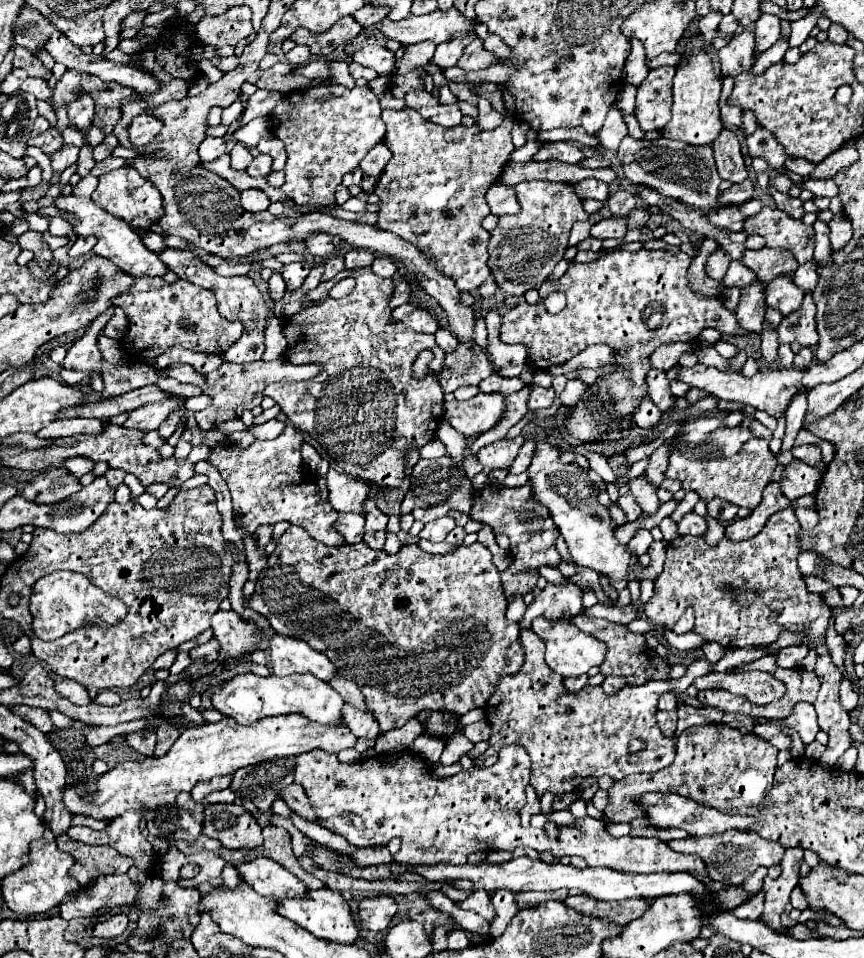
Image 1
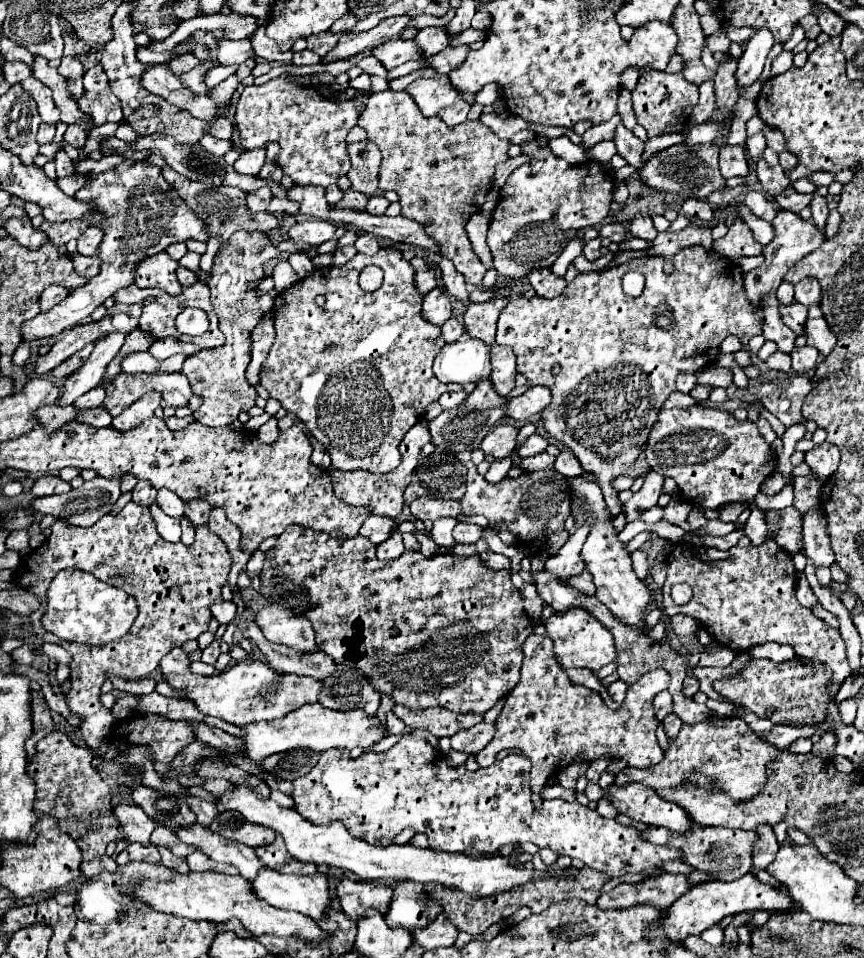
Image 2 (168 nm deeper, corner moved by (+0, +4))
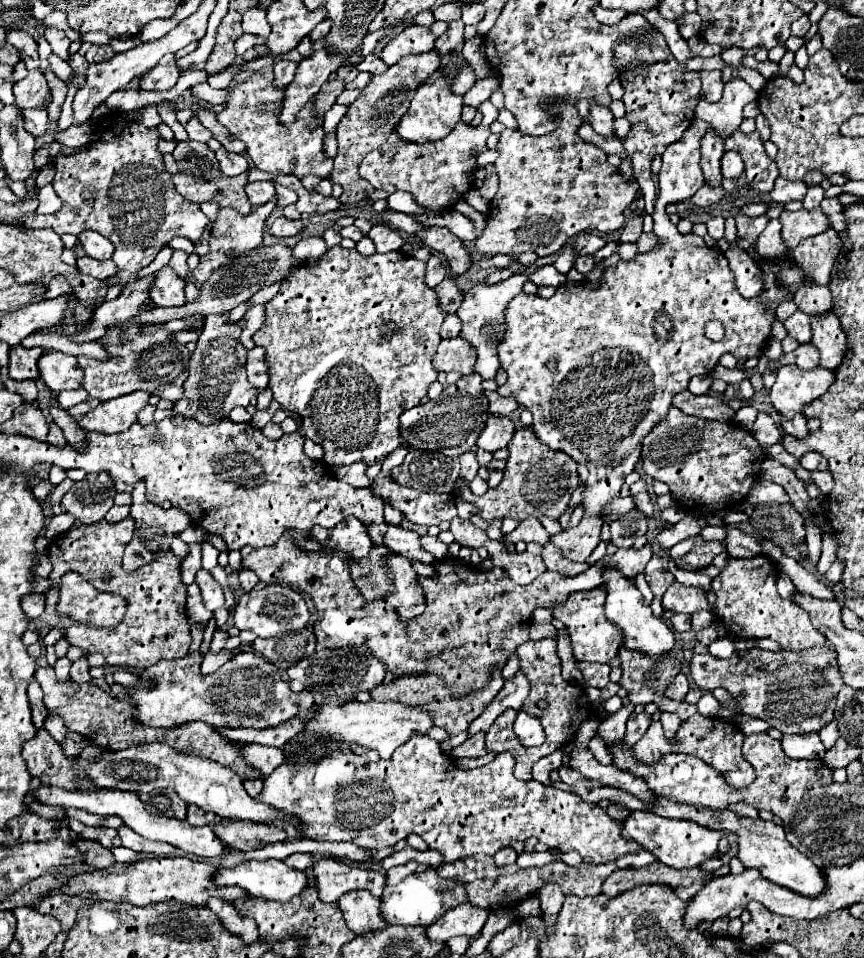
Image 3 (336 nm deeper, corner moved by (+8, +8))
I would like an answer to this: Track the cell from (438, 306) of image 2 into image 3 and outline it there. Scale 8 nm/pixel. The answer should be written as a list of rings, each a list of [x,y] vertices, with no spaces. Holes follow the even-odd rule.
[[[446,278],[442,284],[438,284],[436,292],[440,298],[440,306],[444,306],[444,310],[448,314],[456,312],[460,308],[460,302],[464,300],[464,292],[458,288],[454,278]]]

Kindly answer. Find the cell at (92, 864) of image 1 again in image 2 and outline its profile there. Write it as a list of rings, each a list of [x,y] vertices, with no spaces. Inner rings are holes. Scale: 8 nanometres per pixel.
[[[50,732],[36,744],[36,758],[28,766],[28,774],[36,782],[36,814],[54,814],[62,826],[60,830],[74,838],[82,850],[80,870],[88,878],[118,868],[116,860],[106,854],[106,846],[122,832],[120,824],[110,816],[110,788],[92,768],[90,760],[92,752],[88,748],[78,748],[64,732]]]

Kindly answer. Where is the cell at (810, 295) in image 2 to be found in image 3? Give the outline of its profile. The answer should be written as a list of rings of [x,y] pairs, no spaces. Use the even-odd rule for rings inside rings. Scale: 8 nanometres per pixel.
[[[818,284],[802,286],[794,296],[794,304],[808,316],[824,316],[832,310],[830,288]]]

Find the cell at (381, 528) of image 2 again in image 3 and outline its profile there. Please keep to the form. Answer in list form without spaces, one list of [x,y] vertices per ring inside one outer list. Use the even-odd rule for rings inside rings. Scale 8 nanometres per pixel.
[[[388,526],[384,542],[386,542],[386,548],[390,548],[392,552],[396,550],[396,554],[404,554],[404,558],[408,558],[410,562],[422,562],[422,564],[436,562],[434,554],[430,554],[428,550],[422,548],[420,536],[416,532],[406,530],[406,528]]]

